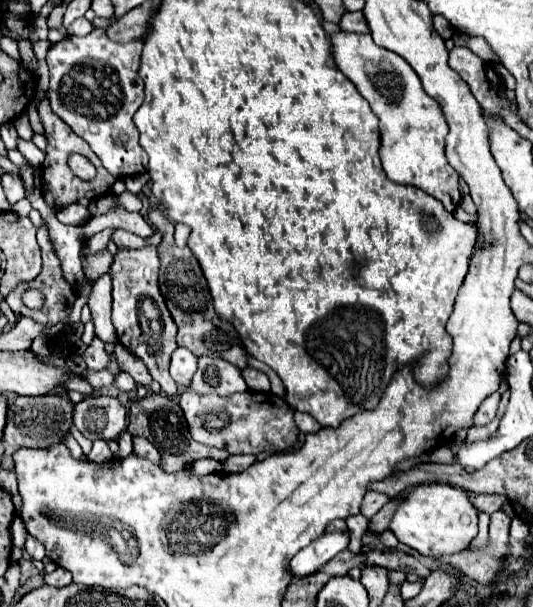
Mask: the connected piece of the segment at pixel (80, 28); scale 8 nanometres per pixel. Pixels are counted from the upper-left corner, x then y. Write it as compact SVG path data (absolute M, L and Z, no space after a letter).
M81 17L76 19L70 27L67 28L67 32L69 35L86 36L93 30L93 28L92 22L85 17Z

